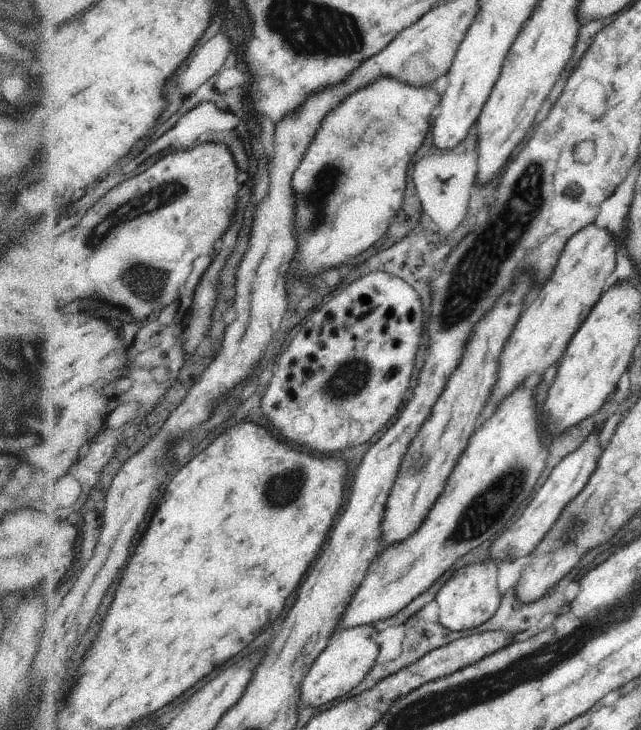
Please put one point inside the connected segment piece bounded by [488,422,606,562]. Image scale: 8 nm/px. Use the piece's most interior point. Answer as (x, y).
(567, 480)

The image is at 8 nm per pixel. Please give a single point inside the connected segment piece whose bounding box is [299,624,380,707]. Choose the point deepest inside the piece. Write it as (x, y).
(347, 660)

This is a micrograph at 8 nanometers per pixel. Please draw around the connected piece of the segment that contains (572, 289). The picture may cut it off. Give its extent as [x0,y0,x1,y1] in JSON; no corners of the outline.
[486,226,614,414]

